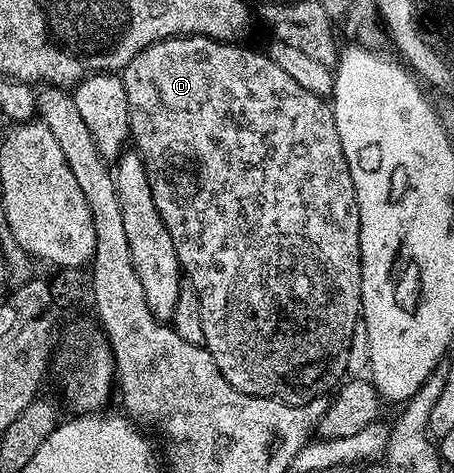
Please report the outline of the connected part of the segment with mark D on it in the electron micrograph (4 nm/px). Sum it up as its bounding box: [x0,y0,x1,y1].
[120,35,361,403]

